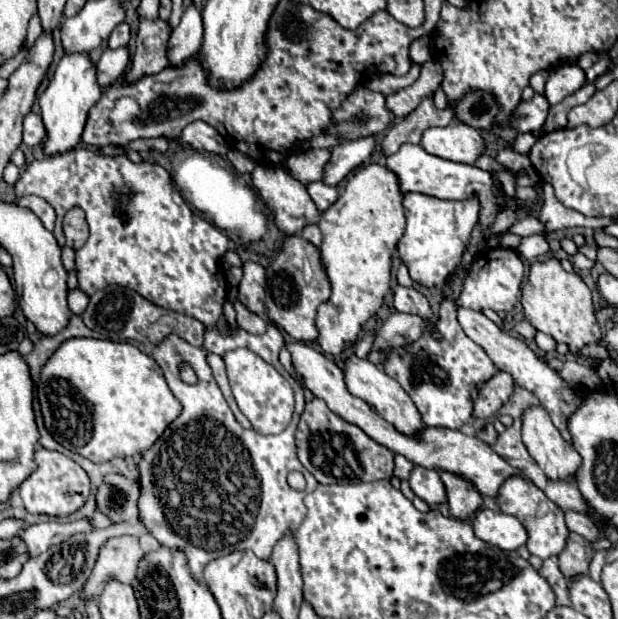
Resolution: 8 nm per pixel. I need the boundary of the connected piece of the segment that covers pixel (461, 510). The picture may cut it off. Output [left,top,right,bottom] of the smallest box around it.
[440,474,482,520]

